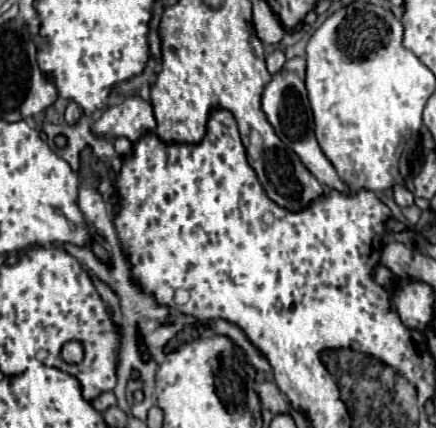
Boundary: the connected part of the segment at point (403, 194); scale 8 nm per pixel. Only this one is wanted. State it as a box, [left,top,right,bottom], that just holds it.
[393,187,413,207]

